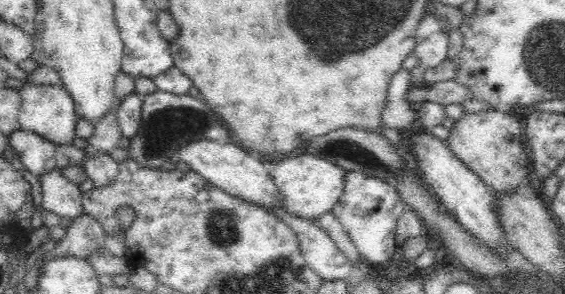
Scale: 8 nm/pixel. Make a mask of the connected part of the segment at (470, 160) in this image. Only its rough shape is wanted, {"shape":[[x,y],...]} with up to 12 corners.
{"shape":[[516,111],[465,114],[448,147],[498,197],[528,182]]}

